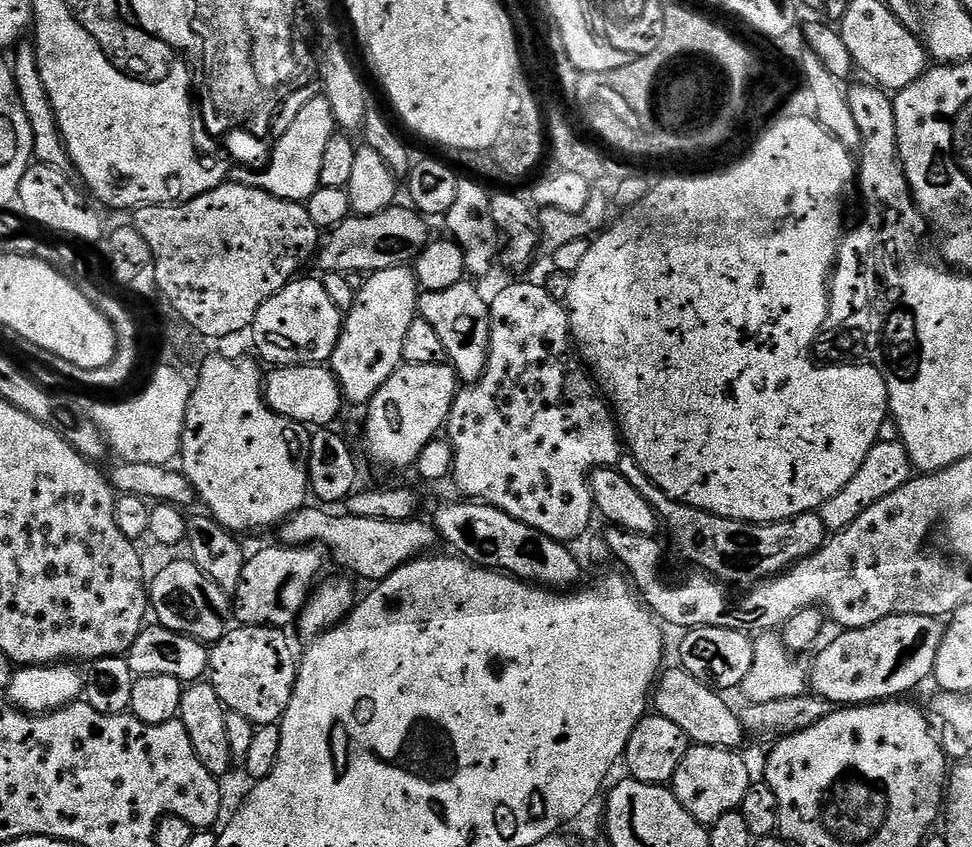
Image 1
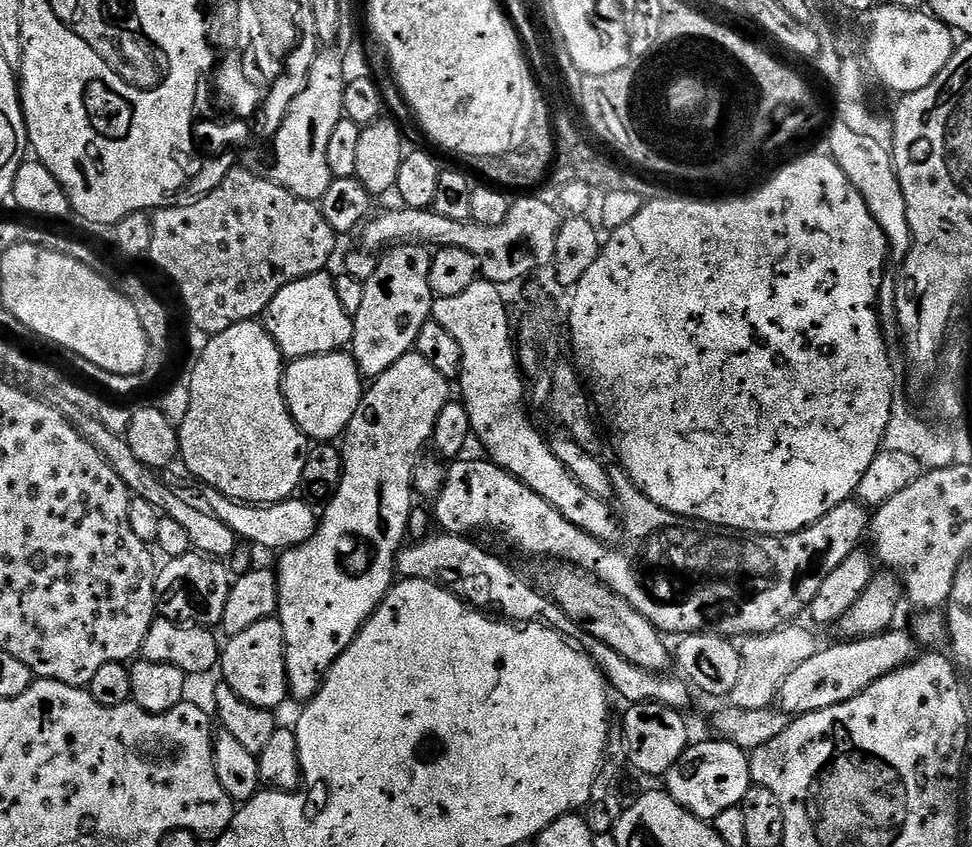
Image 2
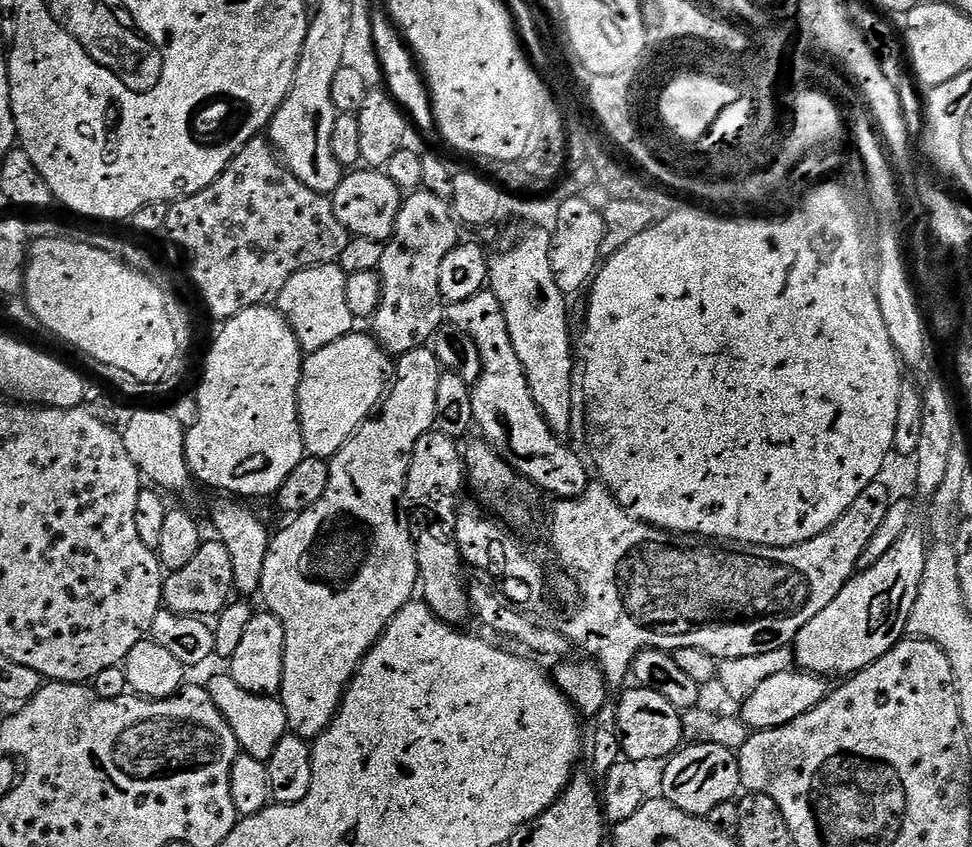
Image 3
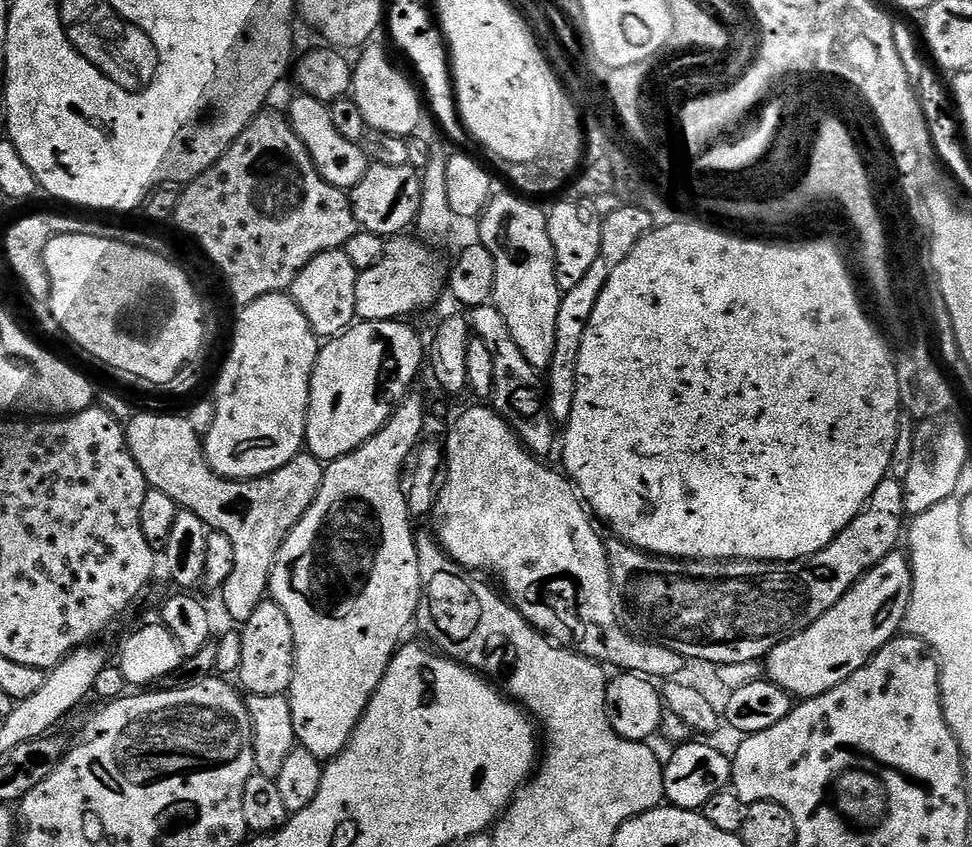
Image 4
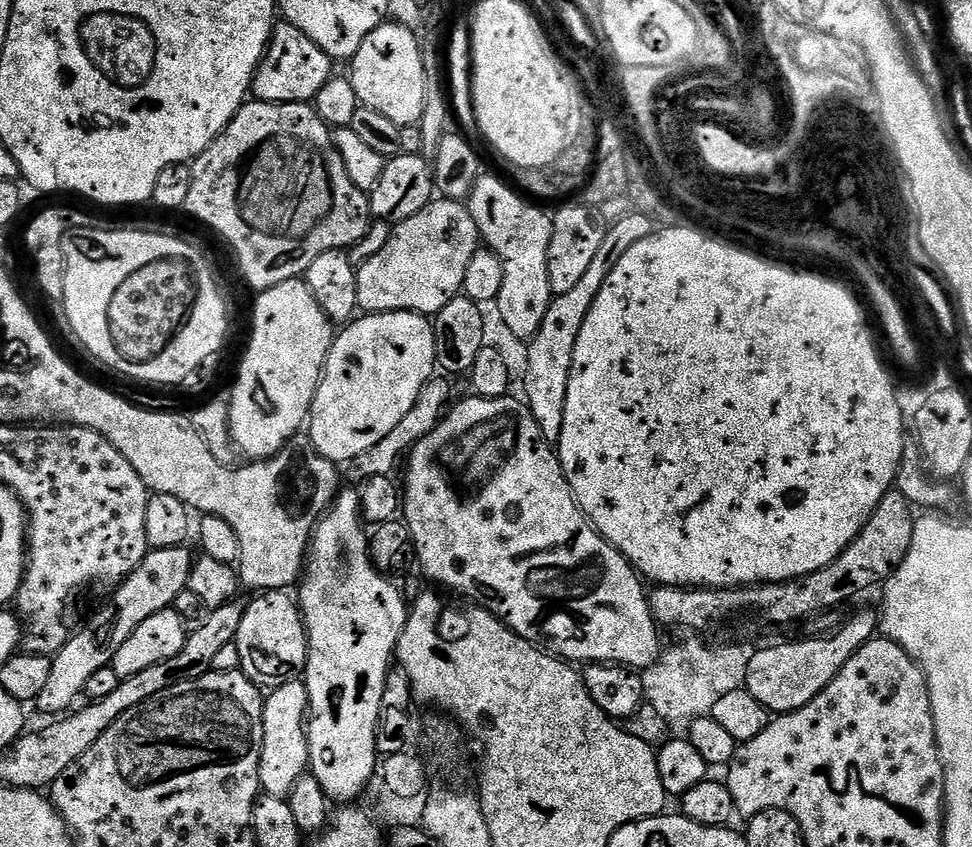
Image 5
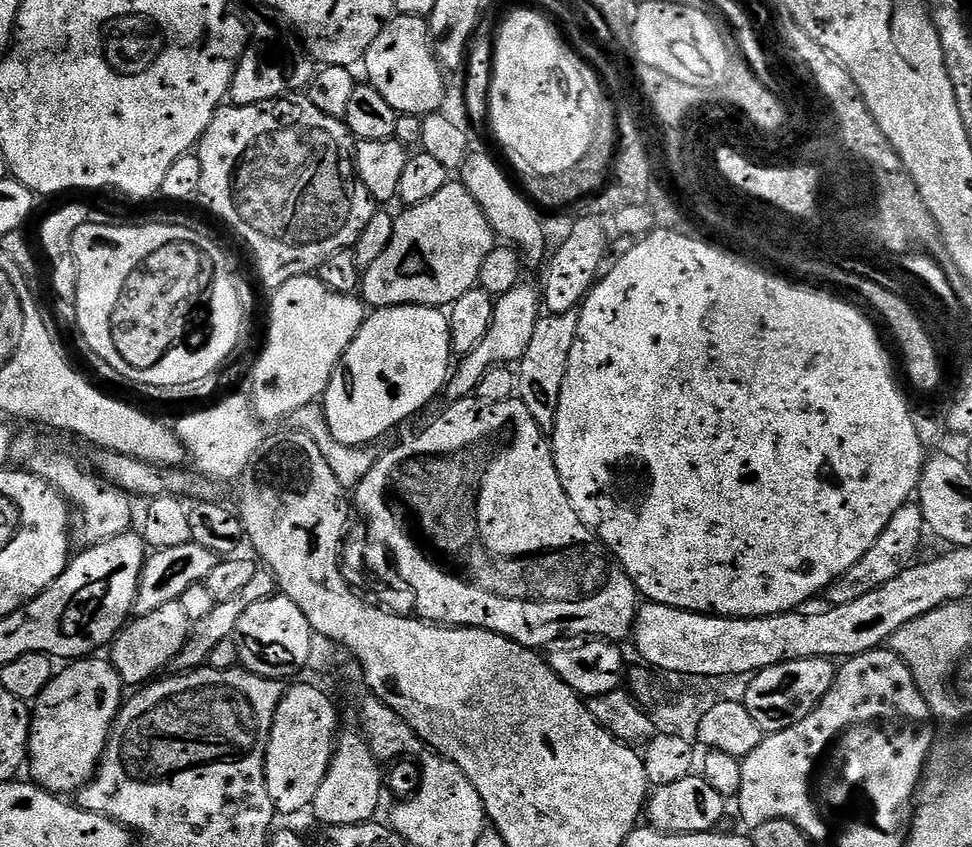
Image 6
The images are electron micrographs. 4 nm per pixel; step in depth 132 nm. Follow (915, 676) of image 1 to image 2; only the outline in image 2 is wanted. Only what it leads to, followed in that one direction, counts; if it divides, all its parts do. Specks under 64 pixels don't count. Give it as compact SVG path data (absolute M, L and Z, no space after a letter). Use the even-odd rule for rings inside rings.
M904 630L904 632L896 631L880 632L877 636L848 638L843 641L845 644L832 644L829 648L821 647L812 658L807 659L806 662L802 662L782 682L778 695L778 707L780 711L785 712L790 718L795 718L805 716L811 712L817 712L818 710L826 710L830 706L838 706L842 702L846 702L850 698L862 694L862 690L866 690L866 686L878 682L878 678L882 678L886 674L898 670L902 665L909 664L911 660L915 660L918 655L918 641L916 637L908 630Z

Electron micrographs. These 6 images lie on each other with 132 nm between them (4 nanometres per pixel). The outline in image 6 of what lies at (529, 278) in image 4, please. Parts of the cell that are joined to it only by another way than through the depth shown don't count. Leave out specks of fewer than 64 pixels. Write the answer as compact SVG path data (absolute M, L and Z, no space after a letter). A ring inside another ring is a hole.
M473 151L464 161L462 175L464 175L462 177L464 188L470 190L470 194L478 202L478 206L482 206L492 231L496 233L497 237L501 241L515 246L529 261L531 261L530 259L542 259L541 261L543 261L545 259L544 247L547 246L548 240L544 237L544 224L540 221L539 216L541 213L533 207L529 197L521 189L520 193L508 181L507 174L496 165L495 158L487 156L484 152Z

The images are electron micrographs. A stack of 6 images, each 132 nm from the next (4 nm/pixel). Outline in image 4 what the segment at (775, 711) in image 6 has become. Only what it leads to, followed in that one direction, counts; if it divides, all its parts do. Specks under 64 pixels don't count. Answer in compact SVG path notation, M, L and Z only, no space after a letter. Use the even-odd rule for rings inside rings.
M897 550L871 568L818 622L774 646L766 657L767 679L800 700L834 690L834 686L846 682L850 674L862 670L862 666L872 661L873 654L904 628L911 597L912 566L909 557Z

